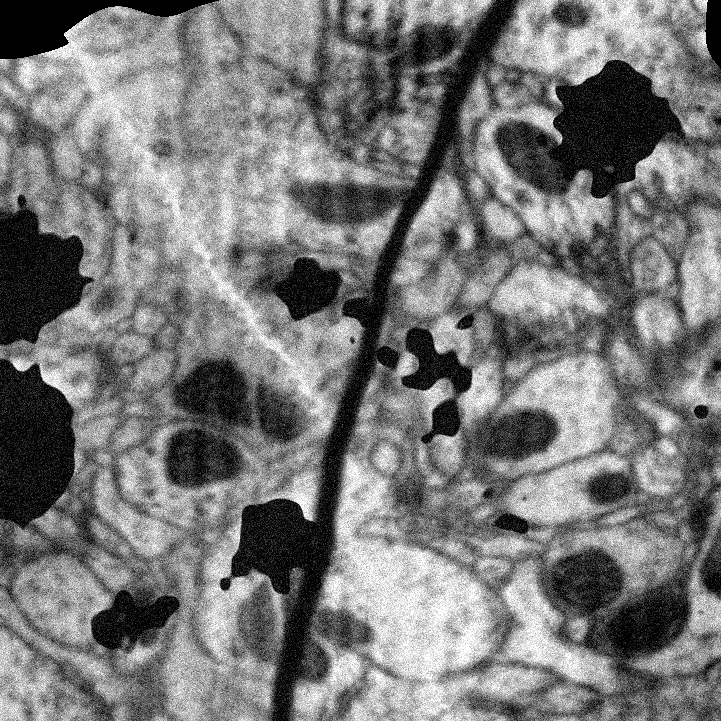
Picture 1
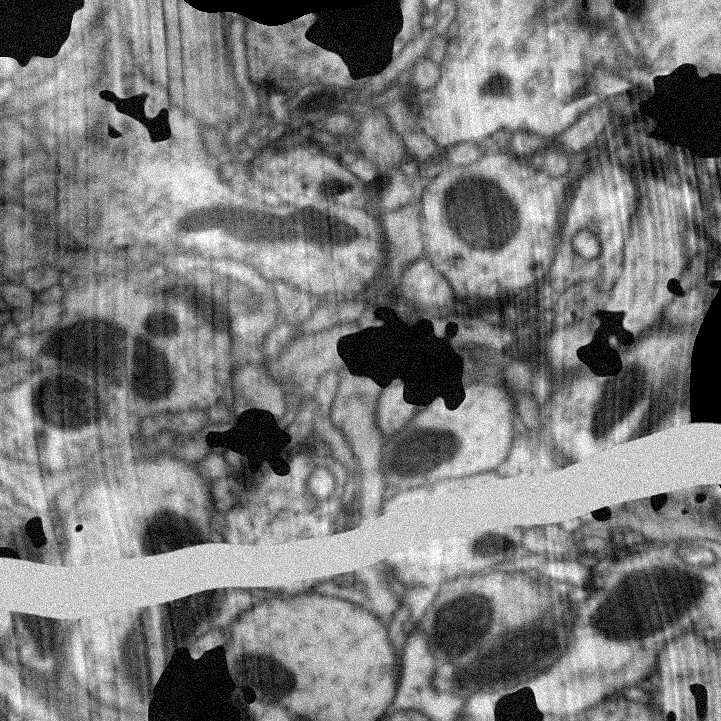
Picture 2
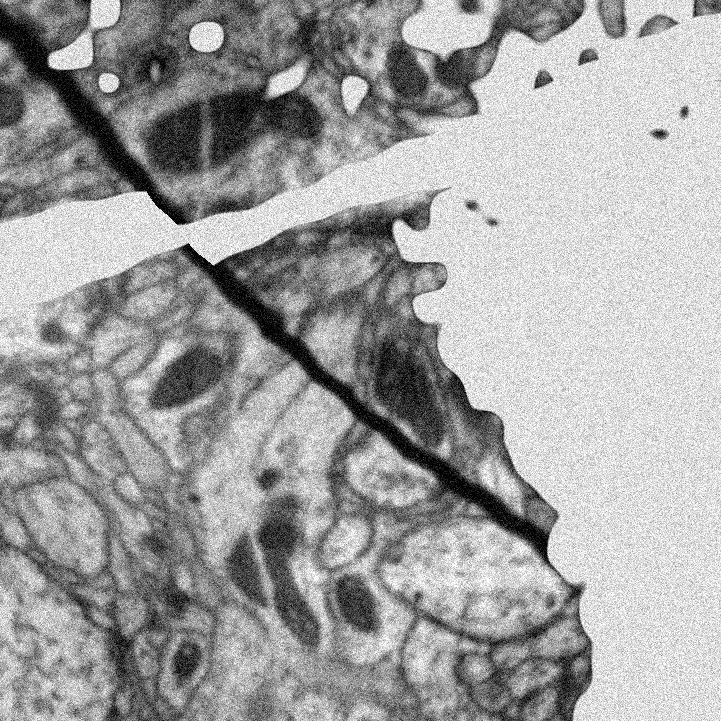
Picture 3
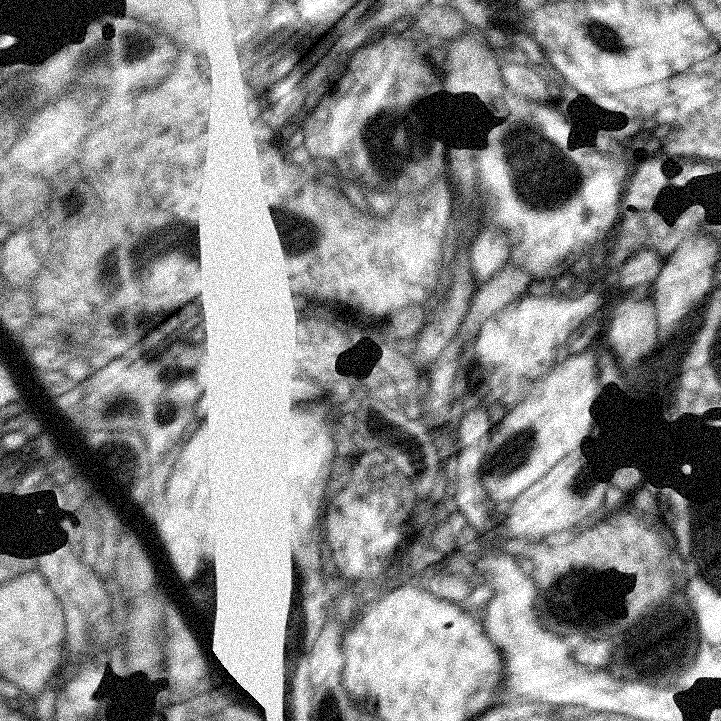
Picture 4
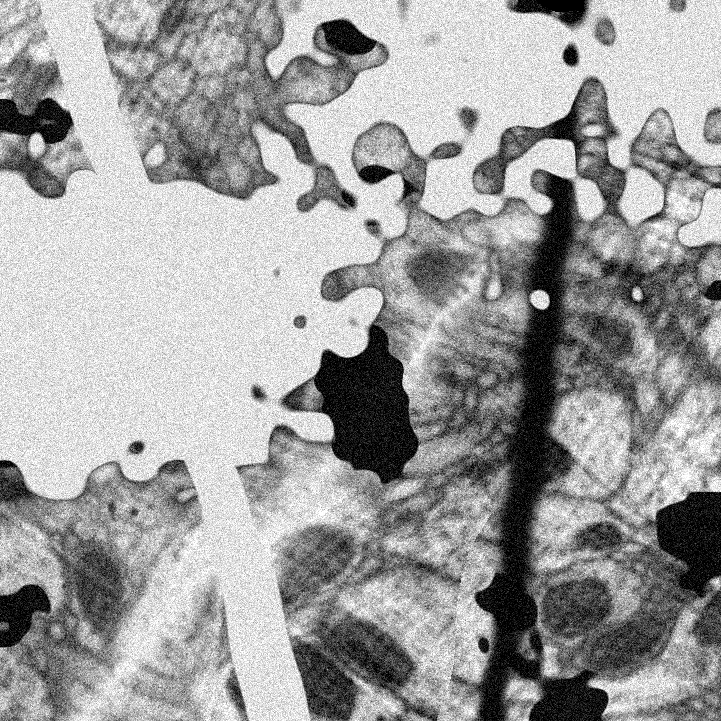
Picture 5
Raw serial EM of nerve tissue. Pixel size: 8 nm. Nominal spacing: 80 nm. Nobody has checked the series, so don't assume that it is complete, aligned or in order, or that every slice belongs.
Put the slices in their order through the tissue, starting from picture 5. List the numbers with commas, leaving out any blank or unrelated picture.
5, 2, 1, 4, 3

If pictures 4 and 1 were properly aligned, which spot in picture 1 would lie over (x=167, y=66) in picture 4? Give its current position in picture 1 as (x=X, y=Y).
(x=248, y=58)

